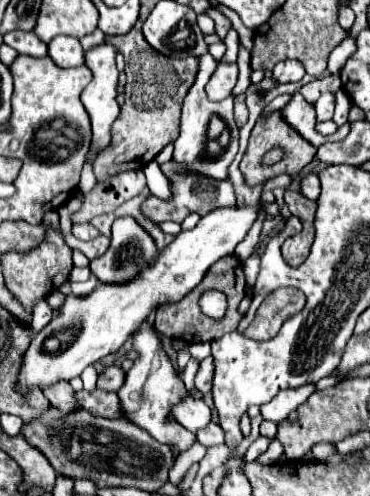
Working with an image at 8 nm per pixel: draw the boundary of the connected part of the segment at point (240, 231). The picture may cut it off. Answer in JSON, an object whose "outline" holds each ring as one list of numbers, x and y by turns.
{"outline":[[262,191,256,205,240,205,240,207,234,205,234,207,214,209,212,213,204,215,194,229,180,231,180,235,176,235,176,239,160,253,160,257,148,269,144,269,144,273,140,273,140,277,136,277,136,281,132,281,128,285,100,285,88,297,72,297,72,295,66,297,66,303,60,309,60,317,56,321,50,321,40,333,36,333,30,347,24,353,22,367,20,367,18,381,16,381,18,393,28,395,28,391,32,387,46,389,46,387,56,385,58,381,72,381,74,377,80,377,80,373,88,365,94,365,98,359,102,359,110,353,116,353,128,341,132,331,136,331,136,327,152,313,152,309,158,309,160,305,170,303,170,301,180,301,180,297,184,297,190,289,194,289,202,281,202,277,210,265,214,265,218,259,222,259,226,255,232,255,234,247,246,237,252,223,264,211,264,205,274,203,274,201,276,201,276,197,272,191]]}

